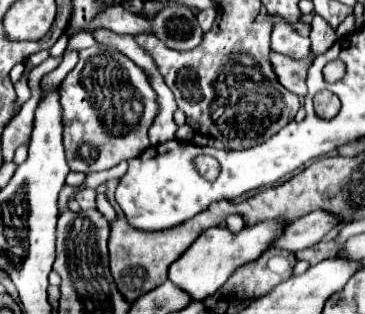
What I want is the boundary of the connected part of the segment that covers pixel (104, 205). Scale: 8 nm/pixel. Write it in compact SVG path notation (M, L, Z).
M100 186L98 188L98 210L112 222L112 220L116 220L118 218L118 214L116 214L116 210L112 208L112 204L106 200L106 186Z

